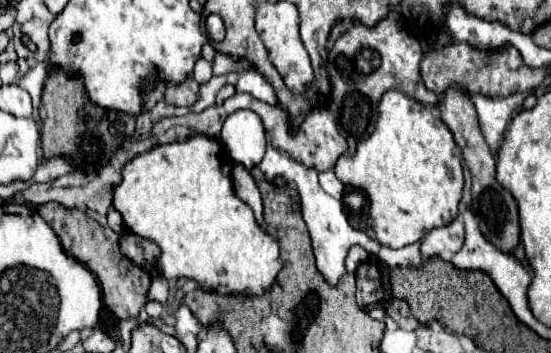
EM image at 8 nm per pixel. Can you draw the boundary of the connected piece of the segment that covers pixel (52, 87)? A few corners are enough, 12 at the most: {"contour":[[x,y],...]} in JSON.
{"contour":[[51,71],[39,117],[43,159],[91,173],[135,131]]}

